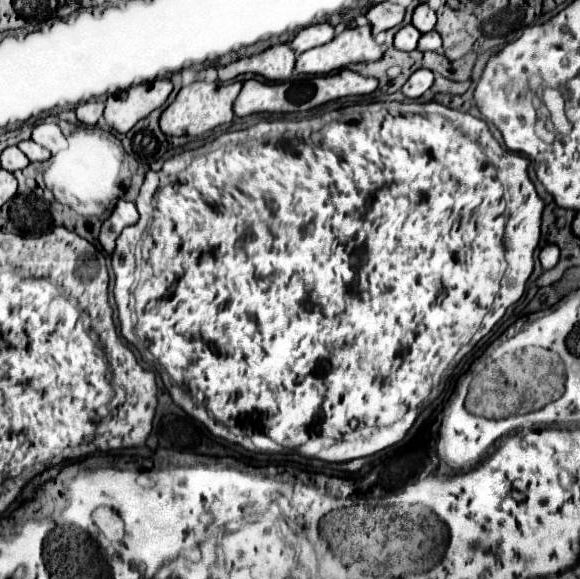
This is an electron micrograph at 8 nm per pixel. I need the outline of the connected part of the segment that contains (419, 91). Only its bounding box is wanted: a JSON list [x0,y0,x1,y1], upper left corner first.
[402,70,434,98]

